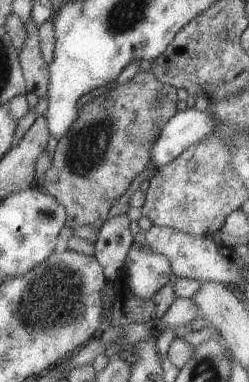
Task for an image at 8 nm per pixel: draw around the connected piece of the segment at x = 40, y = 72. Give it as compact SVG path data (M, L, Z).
M31 17L23 25L26 30L26 40L18 52L18 58L24 82L27 92L32 92L37 98L43 98L47 96L49 87L49 68L39 48L39 26L34 24Z

